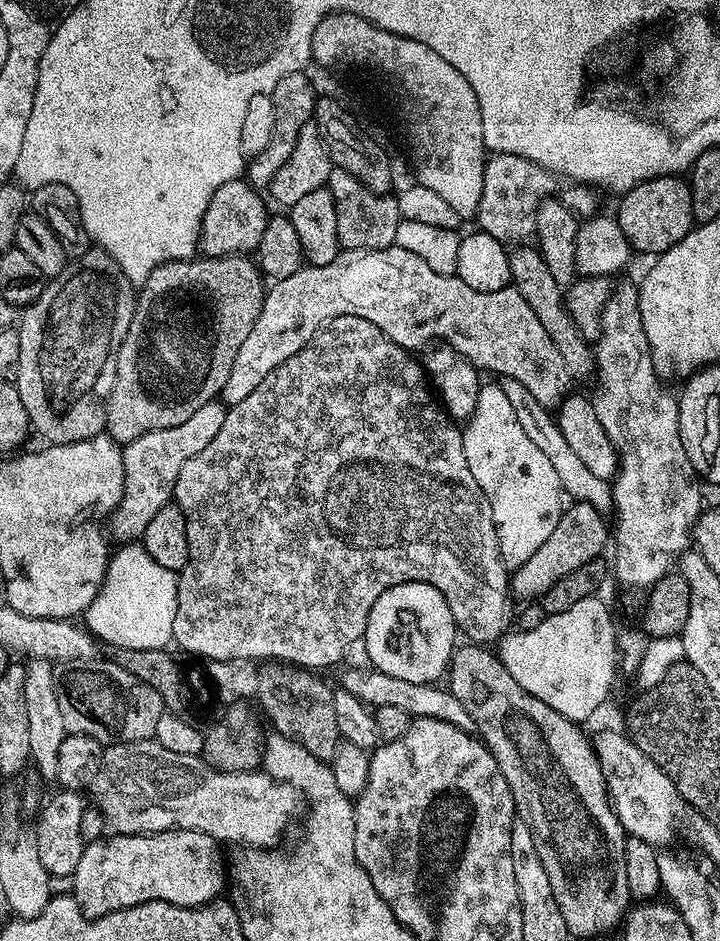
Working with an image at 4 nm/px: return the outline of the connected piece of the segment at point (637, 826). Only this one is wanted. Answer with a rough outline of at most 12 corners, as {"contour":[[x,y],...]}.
{"contour":[[623,731],[591,737],[612,809],[653,846],[676,832],[674,782]]}

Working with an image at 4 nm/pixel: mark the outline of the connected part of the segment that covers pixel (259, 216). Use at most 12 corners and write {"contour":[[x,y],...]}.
{"contour":[[244,178],[218,186],[204,256],[255,253],[270,209]]}

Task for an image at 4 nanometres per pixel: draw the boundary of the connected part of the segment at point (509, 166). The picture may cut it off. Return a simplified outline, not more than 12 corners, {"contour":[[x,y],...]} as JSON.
{"contour":[[514,154],[485,163],[479,231],[536,236],[557,177]]}

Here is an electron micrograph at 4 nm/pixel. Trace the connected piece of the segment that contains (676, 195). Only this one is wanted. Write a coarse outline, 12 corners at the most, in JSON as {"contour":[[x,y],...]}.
{"contour":[[655,176],[614,212],[633,253],[655,258],[694,227],[692,185]]}

